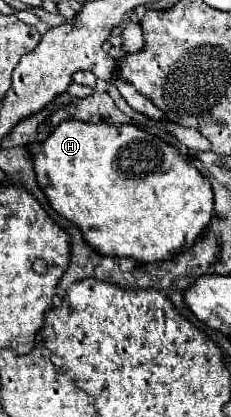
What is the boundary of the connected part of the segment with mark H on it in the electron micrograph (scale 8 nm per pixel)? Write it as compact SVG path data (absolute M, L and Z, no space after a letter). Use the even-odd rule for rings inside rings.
M66 120L62 122L42 144L42 150L34 156L34 170L36 170L36 178L38 178L38 184L44 188L48 200L50 200L50 206L64 218L72 220L74 224L78 224L78 228L82 230L84 238L88 240L88 244L98 252L98 254L104 254L104 256L128 256L128 258L134 258L136 262L144 264L144 262L156 262L156 260L168 260L176 254L182 254L186 252L204 232L204 228L210 224L210 218L214 216L214 192L210 190L210 180L206 176L202 176L194 166L192 162L180 154L170 142L158 138L156 134L152 132L146 132L138 126L132 126L132 124L122 124L122 126L114 126L114 124L106 124L106 122L100 122L100 124L88 124L88 122L80 122L80 120Z

